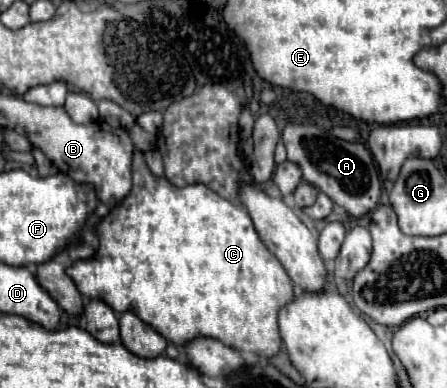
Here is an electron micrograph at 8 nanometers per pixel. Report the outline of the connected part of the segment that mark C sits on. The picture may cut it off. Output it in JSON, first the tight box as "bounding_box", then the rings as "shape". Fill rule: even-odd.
{"bounding_box":[67,150,295,358],"shape":[[[139,150],[133,154],[131,168],[133,188],[129,196],[97,226],[101,240],[99,252],[91,260],[79,260],[67,270],[79,292],[87,298],[107,302],[117,314],[137,314],[177,346],[205,336],[265,358],[279,354],[283,342],[277,330],[277,312],[295,298],[295,288],[283,264],[259,238],[251,216],[205,184],[177,188],[165,178],[155,178]]]}

